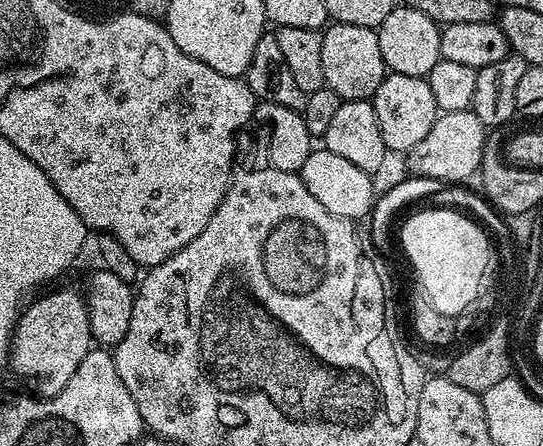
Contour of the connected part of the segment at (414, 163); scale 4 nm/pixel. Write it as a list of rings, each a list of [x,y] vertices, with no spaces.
[[[470,109],[439,113],[433,127],[429,127],[429,135],[417,143],[411,152],[406,154],[405,161],[410,172],[417,177],[427,177],[436,183],[442,181],[467,181],[480,172],[483,164],[483,148],[489,140],[488,130],[477,119]]]

